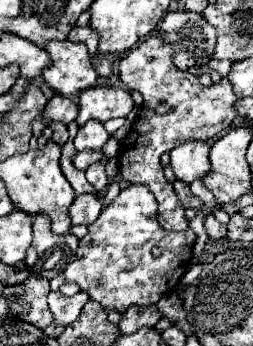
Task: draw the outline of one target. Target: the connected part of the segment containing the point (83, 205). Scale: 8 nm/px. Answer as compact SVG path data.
M81 194L75 196L73 204L69 206L69 216L71 216L71 224L91 224L97 220L99 212L103 208L103 202L97 194Z

